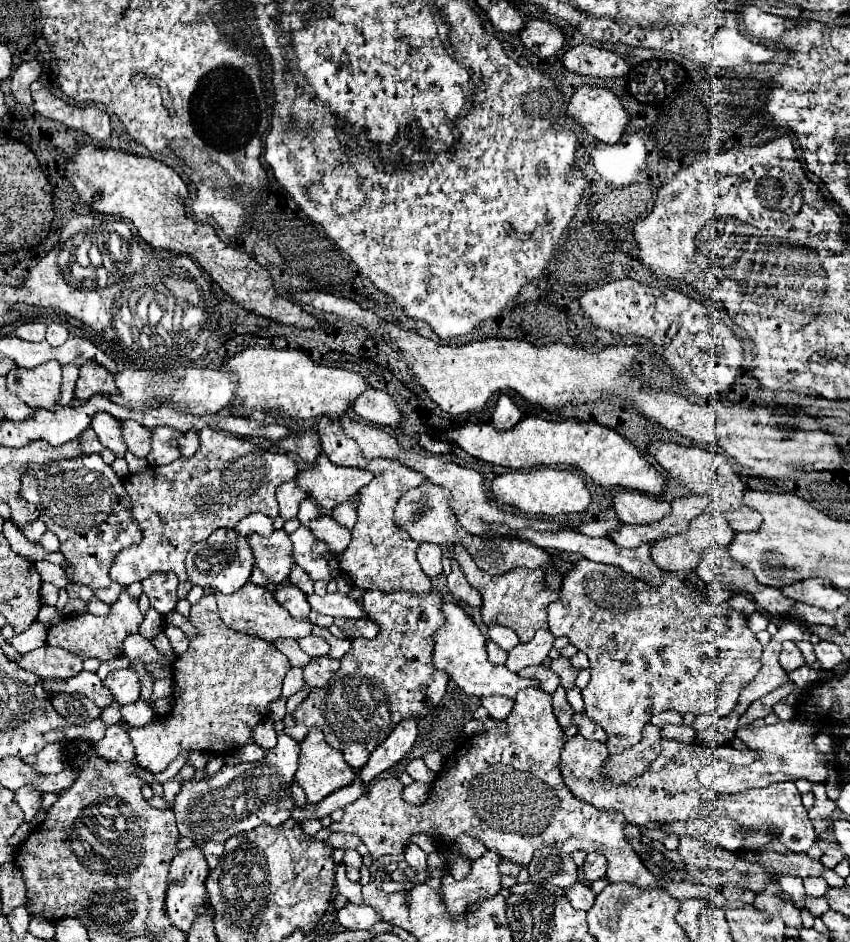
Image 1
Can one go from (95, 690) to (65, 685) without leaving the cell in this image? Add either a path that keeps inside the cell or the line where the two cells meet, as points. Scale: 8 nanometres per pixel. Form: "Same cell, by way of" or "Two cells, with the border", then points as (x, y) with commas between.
Same cell, by way of (96, 691)

